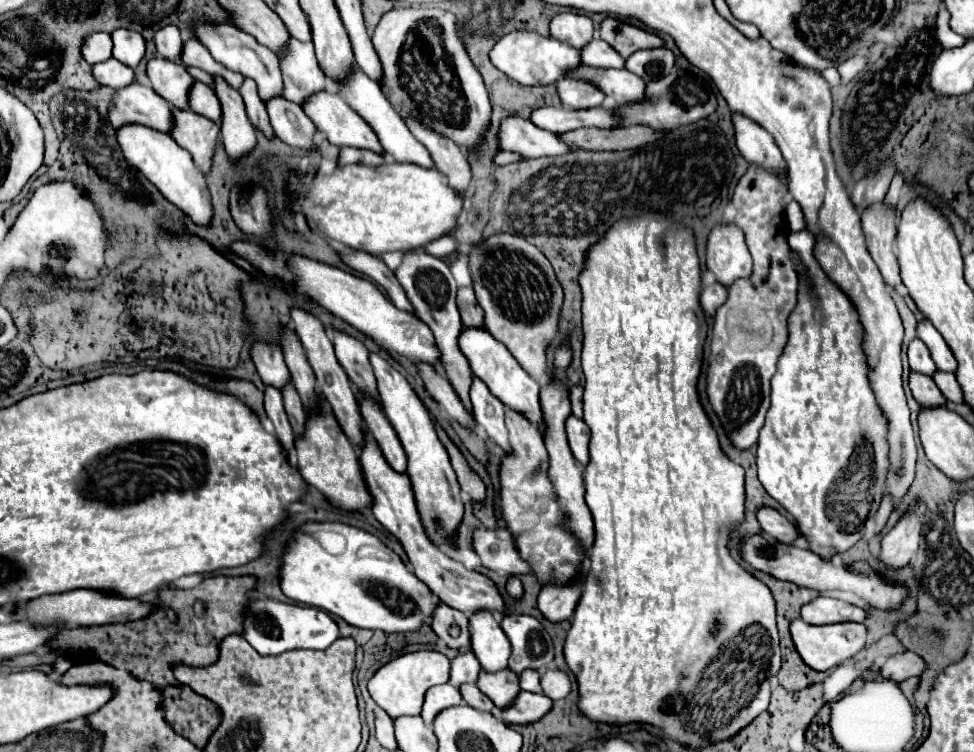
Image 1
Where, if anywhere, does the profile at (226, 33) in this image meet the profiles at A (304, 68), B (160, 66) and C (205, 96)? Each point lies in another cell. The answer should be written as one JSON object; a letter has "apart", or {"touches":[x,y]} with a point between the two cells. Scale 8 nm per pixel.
{"A":{"touches":[280,72]},"B":"apart","C":"apart"}

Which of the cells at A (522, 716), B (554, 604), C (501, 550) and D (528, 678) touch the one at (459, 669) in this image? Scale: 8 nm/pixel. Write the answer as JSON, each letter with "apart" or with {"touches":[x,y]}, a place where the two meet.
{"A":"apart","B":"apart","C":"apart","D":"apart"}

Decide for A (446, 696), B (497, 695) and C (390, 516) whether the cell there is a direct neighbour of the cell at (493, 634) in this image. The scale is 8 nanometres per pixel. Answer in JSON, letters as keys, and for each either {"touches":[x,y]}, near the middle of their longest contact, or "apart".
{"A":"apart","B":{"touches":[493,671]},"C":{"touches":[483,609]}}

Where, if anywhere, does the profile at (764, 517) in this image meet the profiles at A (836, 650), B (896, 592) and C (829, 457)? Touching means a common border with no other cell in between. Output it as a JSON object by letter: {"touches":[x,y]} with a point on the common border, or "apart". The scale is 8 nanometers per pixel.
{"A":"apart","B":{"touches":[787,543]},"C":{"touches":[796,528]}}

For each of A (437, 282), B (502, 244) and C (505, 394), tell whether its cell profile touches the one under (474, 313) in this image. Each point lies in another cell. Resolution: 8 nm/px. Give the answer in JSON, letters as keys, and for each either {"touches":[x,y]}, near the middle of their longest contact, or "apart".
{"A":{"touches":[458,309]},"B":{"touches":[479,305]},"C":{"touches":[475,327]}}

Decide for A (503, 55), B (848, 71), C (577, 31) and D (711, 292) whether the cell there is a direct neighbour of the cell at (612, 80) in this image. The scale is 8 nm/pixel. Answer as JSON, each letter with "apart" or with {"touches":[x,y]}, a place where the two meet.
{"A":{"touches":[572,69]},"B":"apart","C":"apart","D":"apart"}

